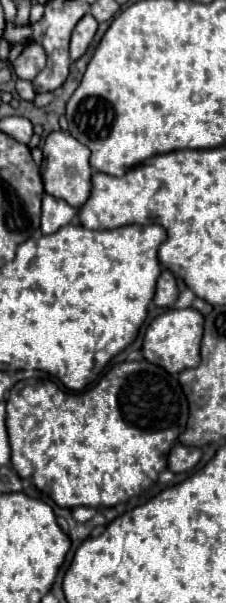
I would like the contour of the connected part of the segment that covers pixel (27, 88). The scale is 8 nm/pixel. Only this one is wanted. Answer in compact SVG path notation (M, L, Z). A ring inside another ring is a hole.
M17 79L16 92L20 99L25 101L33 101L36 96L32 82L26 80Z

